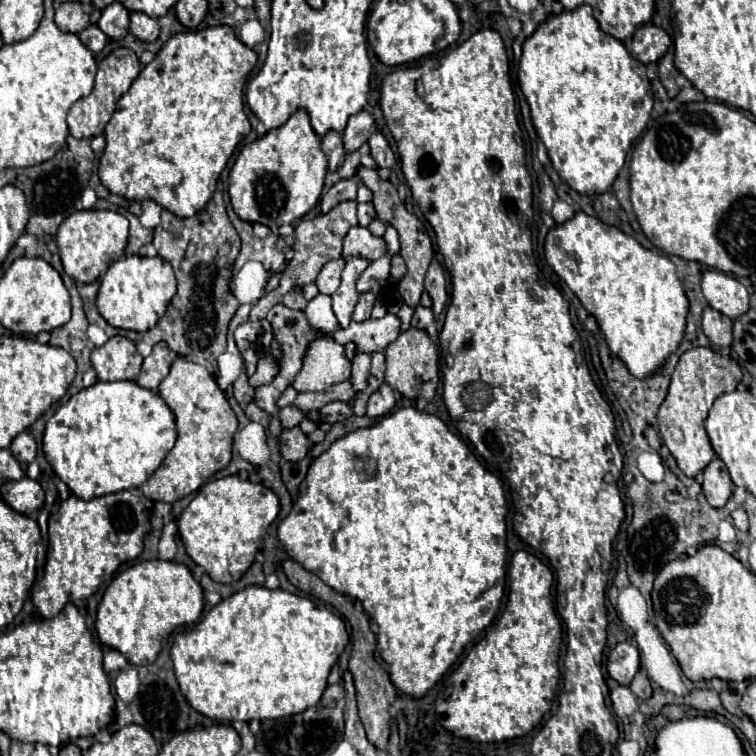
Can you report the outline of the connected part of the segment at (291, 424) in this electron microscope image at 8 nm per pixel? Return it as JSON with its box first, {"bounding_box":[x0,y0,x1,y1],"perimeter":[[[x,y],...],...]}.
{"bounding_box":[277,406,303,430],"perimeter":[[[285,406],[285,408],[279,410],[277,418],[279,418],[283,430],[291,430],[291,428],[295,428],[303,420],[303,414],[297,408],[293,408],[293,406]]]}

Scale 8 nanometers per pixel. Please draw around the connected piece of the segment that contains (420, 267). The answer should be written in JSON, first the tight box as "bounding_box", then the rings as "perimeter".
{"bounding_box":[359,168,433,306],"perimeter":[[[359,168],[359,178],[363,184],[367,184],[371,190],[373,190],[373,206],[377,210],[377,216],[381,222],[391,222],[397,232],[399,232],[399,240],[401,240],[401,256],[403,260],[407,260],[407,274],[398,283],[397,291],[403,299],[405,304],[409,306],[419,306],[421,294],[423,294],[424,287],[424,277],[425,272],[427,272],[427,266],[433,258],[433,244],[431,244],[431,238],[425,230],[425,226],[419,222],[419,218],[415,214],[411,214],[405,204],[401,202],[399,194],[397,194],[397,188],[389,182],[389,180],[381,180],[377,170],[369,170],[369,168]]]}

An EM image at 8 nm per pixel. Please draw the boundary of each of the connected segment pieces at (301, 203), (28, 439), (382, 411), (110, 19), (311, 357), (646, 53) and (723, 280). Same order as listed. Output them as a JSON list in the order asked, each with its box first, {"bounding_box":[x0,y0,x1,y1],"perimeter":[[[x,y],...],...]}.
[{"bounding_box":[229,110,327,226],"perimeter":[[[299,110],[295,112],[281,128],[269,130],[259,140],[247,144],[241,148],[231,172],[229,172],[229,198],[235,214],[245,222],[259,222],[265,226],[281,226],[281,224],[293,224],[299,218],[303,218],[319,200],[323,190],[323,180],[327,174],[327,158],[321,152],[321,140],[315,136],[309,116]]]},{"bounding_box":[9,432,37,464],"perimeter":[[[21,432],[21,434],[11,442],[11,448],[9,448],[9,450],[13,452],[13,456],[15,456],[21,464],[29,464],[29,462],[33,462],[33,458],[35,458],[37,444],[35,444],[31,432]]]},{"bounding_box":[367,384,397,418],"perimeter":[[[383,384],[371,398],[367,404],[367,416],[369,418],[383,418],[387,416],[393,408],[395,408],[397,400],[395,394],[391,392],[391,388],[387,388],[387,384]]]},{"bounding_box":[97,2,129,40],"perimeter":[[[119,2],[109,4],[109,6],[103,10],[103,14],[101,14],[97,26],[107,34],[107,38],[111,38],[111,40],[121,40],[121,38],[125,38],[127,32],[129,32],[129,12],[127,12],[127,10],[123,8],[123,4],[119,4]]]},{"bounding_box":[291,334,351,392],"perimeter":[[[321,334],[317,338],[311,338],[307,342],[307,350],[301,360],[303,360],[303,366],[291,384],[291,388],[295,388],[297,392],[325,392],[333,384],[349,380],[351,362],[343,356],[341,346],[333,340],[331,334]]]},{"bounding_box":[629,24,671,64],"perimeter":[[[645,24],[645,26],[639,26],[635,36],[631,38],[629,54],[643,64],[651,64],[651,62],[657,62],[667,52],[669,44],[671,44],[671,38],[663,28]]]},{"bounding_box":[703,270,749,320],"perimeter":[[[707,270],[703,272],[703,296],[709,308],[721,312],[723,316],[735,320],[749,308],[749,294],[745,290],[745,298],[741,296],[741,282],[729,274]]]}]

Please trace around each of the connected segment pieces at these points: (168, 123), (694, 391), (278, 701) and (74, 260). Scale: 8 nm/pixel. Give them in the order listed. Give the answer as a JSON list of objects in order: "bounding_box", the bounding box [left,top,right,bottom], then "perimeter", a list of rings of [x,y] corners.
[{"bounding_box":[99,26,257,218],"perimeter":[[[229,26],[171,36],[161,46],[155,60],[141,70],[131,88],[119,98],[117,110],[105,126],[107,146],[99,158],[101,184],[111,194],[119,194],[127,200],[155,200],[179,218],[189,218],[203,210],[215,192],[227,160],[237,144],[251,132],[243,110],[243,88],[255,64],[257,54],[241,44]]]},{"bounding_box":[659,348,741,478],"perimeter":[[[691,348],[687,350],[671,376],[671,386],[665,402],[659,408],[659,434],[663,444],[669,448],[681,472],[689,478],[697,478],[703,468],[715,458],[711,442],[705,432],[705,418],[713,402],[721,394],[729,394],[737,388],[741,380],[741,368],[733,358],[725,358],[711,348]]]},{"bounding_box":[171,586,349,722],"perimeter":[[[249,586],[249,588],[245,588],[245,590],[241,590],[241,592],[233,594],[233,596],[229,596],[227,600],[221,600],[217,606],[213,606],[209,610],[209,614],[205,618],[201,618],[195,624],[195,628],[191,628],[189,632],[177,634],[175,636],[175,642],[171,646],[171,660],[173,660],[175,678],[179,682],[179,688],[181,688],[183,696],[187,698],[187,702],[191,704],[191,708],[197,710],[199,714],[203,714],[203,716],[207,716],[211,720],[217,720],[217,722],[269,720],[269,718],[283,718],[283,716],[299,714],[299,712],[305,712],[307,708],[315,706],[321,700],[321,696],[323,696],[323,690],[327,686],[327,676],[329,676],[331,666],[337,662],[337,658],[345,650],[347,642],[349,642],[349,636],[347,636],[347,630],[345,630],[343,620],[337,614],[333,614],[331,610],[327,610],[321,602],[315,602],[315,600],[309,600],[309,598],[303,598],[303,596],[285,592],[281,588],[269,590],[269,588],[263,588],[263,586]]]},{"bounding_box":[57,210,129,284],"perimeter":[[[81,210],[73,212],[63,220],[57,232],[57,248],[63,262],[63,270],[75,282],[91,284],[95,282],[113,262],[125,256],[129,236],[129,222],[123,214],[111,210]]]}]

